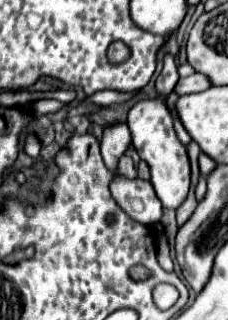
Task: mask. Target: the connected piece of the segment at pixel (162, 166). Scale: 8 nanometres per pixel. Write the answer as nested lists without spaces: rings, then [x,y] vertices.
[[[161,99],[139,101],[131,107],[127,115],[127,125],[133,135],[133,147],[139,157],[149,165],[151,185],[155,187],[157,197],[165,205],[165,209],[177,209],[189,191],[189,157],[187,149],[179,141],[173,126],[173,116]]]

